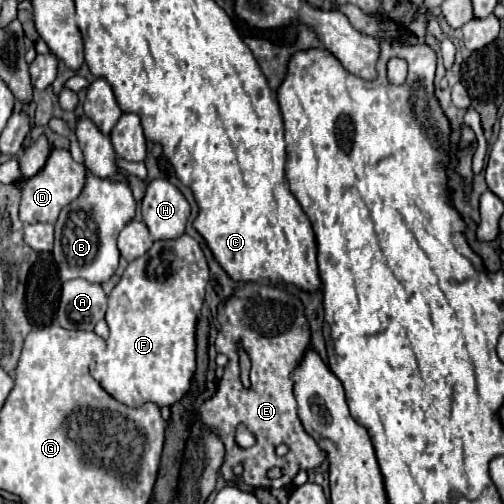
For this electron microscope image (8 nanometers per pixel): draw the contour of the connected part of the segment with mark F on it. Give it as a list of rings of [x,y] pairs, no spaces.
[[[188,234],[172,240],[156,240],[152,248],[128,264],[118,284],[108,296],[106,322],[110,336],[106,340],[106,350],[90,362],[92,378],[118,402],[136,408],[144,402],[154,402],[158,406],[172,406],[180,400],[188,388],[196,370],[196,320],[204,302],[204,288],[208,282],[208,264],[198,242]]]

